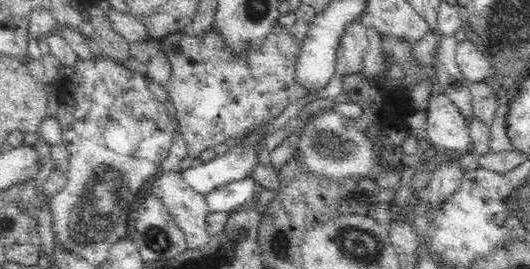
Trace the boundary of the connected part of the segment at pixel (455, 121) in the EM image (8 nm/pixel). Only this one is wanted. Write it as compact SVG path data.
M441 91L432 94L427 114L427 144L437 150L464 154L474 146L465 120L455 103Z

